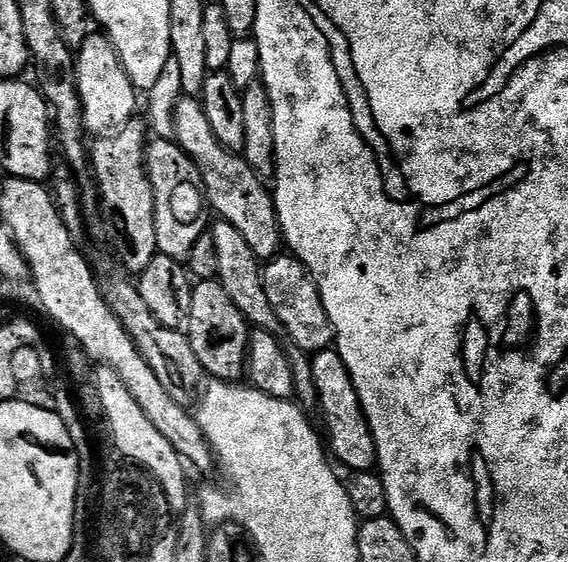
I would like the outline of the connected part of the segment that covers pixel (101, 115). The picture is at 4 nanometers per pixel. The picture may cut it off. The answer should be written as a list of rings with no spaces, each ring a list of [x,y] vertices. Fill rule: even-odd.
[[[100,32],[89,33],[88,39],[75,51],[75,78],[81,102],[85,131],[92,136],[107,136],[133,121],[138,92],[122,68],[116,49]]]

